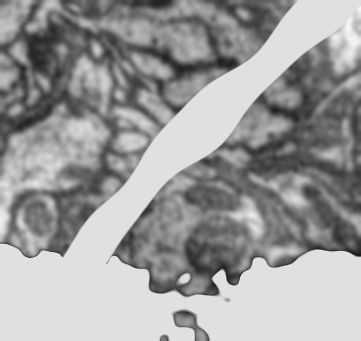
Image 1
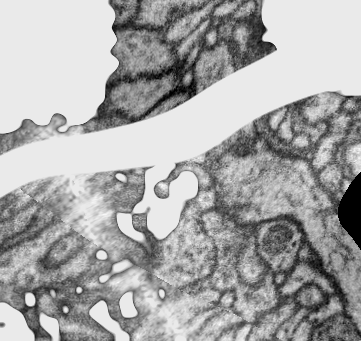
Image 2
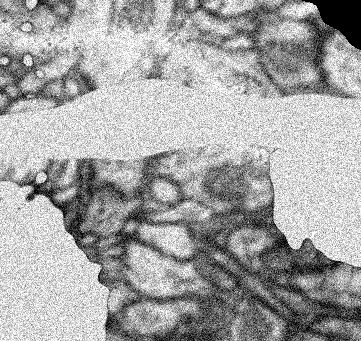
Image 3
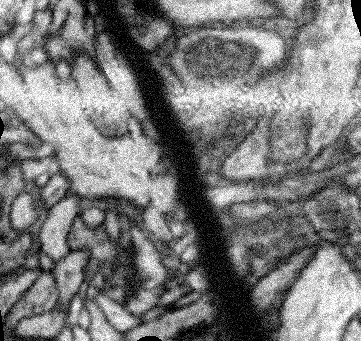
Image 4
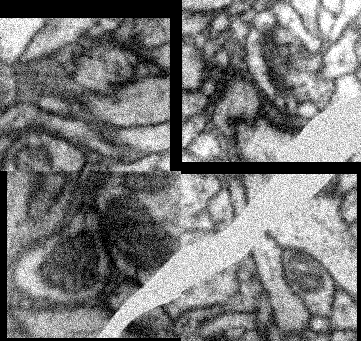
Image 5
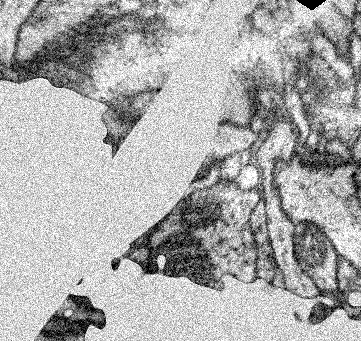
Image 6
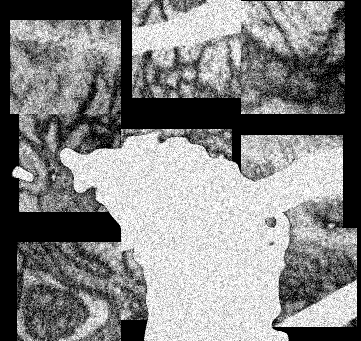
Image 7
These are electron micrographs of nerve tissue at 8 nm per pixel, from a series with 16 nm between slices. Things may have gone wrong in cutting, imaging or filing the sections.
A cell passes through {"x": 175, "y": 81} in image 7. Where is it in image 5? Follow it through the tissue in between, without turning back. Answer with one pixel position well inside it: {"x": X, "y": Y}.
{"x": 338, "y": 339}

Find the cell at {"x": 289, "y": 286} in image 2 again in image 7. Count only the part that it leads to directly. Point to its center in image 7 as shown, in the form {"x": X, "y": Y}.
{"x": 162, "y": 54}

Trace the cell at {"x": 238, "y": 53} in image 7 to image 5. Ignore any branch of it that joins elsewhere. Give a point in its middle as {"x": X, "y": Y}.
{"x": 265, "y": 311}

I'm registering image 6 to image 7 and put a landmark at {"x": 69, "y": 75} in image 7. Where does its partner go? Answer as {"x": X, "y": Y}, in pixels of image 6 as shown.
{"x": 299, "y": 188}

